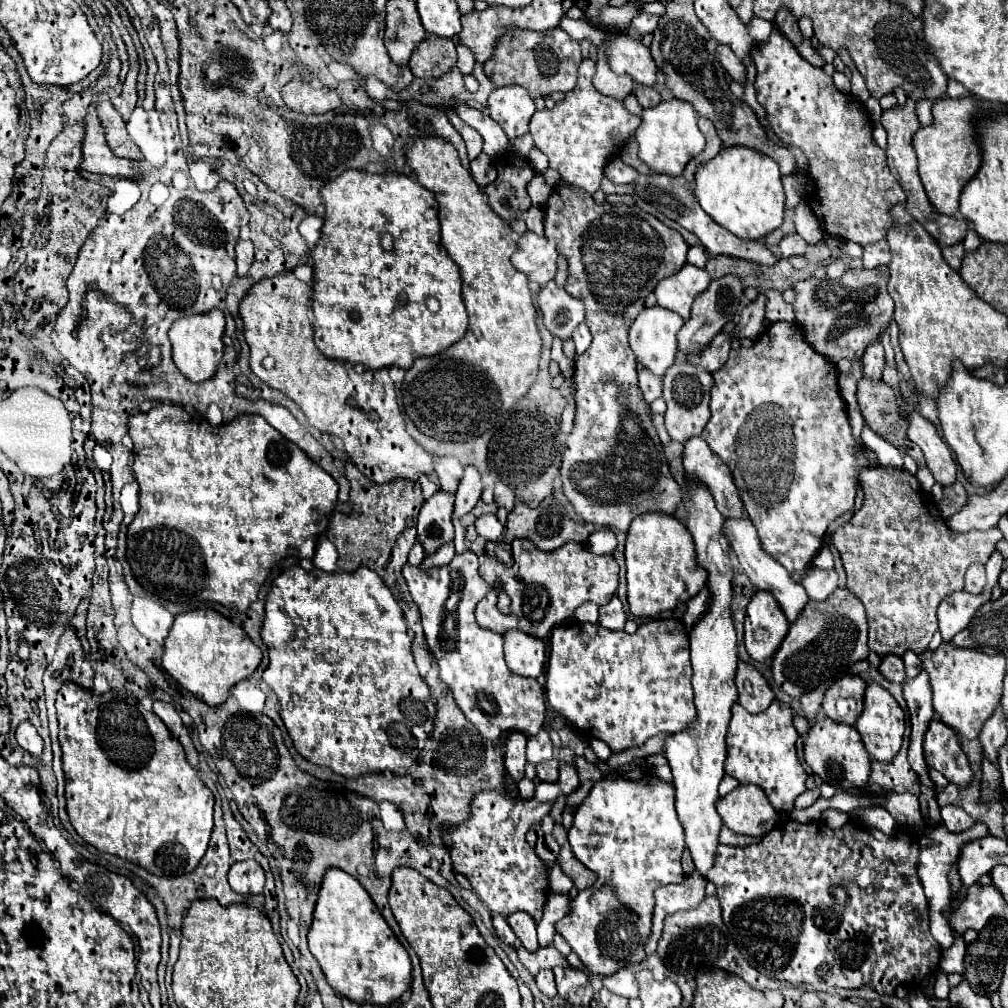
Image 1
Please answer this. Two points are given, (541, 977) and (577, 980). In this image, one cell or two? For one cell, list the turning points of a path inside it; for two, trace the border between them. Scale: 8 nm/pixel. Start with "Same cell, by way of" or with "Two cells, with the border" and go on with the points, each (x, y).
Two cells, with the border (553, 970), (558, 995)

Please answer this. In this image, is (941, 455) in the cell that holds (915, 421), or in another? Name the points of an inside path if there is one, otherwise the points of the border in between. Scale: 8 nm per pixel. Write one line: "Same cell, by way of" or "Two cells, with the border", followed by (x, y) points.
Same cell, by way of (928, 437)

